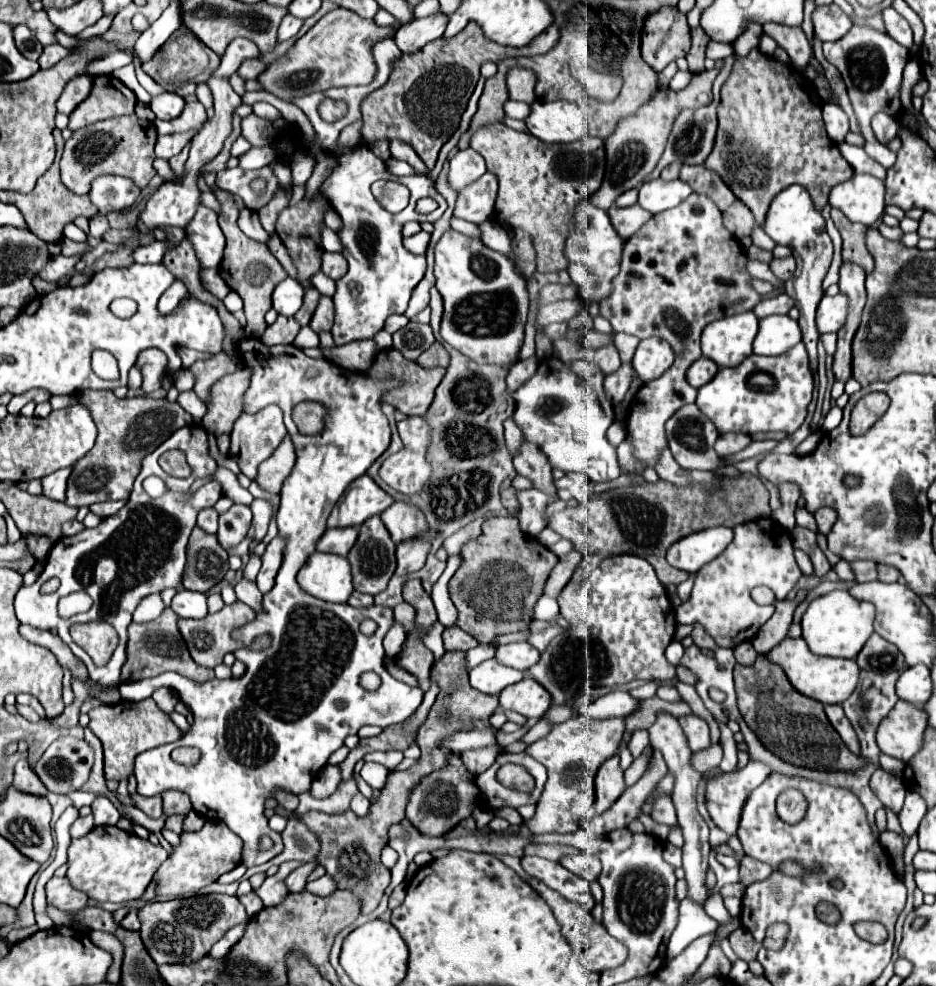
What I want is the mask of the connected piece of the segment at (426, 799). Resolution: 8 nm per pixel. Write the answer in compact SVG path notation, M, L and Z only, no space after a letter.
M458 755L448 757L448 765L440 771L434 771L426 779L420 781L418 787L410 793L410 801L406 807L406 819L428 837L442 837L452 831L462 819L470 817L472 809L476 807L478 787L474 785L474 777L468 773L464 763Z

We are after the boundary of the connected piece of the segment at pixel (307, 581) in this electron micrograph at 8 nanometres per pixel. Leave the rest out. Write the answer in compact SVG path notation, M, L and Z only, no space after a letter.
M320 551L308 557L296 581L308 595L330 603L346 603L354 591L348 559Z

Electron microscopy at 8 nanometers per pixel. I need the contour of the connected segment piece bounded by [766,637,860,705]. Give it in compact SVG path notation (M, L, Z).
M786 637L786 641L778 643L774 649L770 649L766 653L766 657L780 665L788 677L788 681L792 681L794 689L800 691L802 695L816 699L824 705L830 703L842 703L846 701L846 697L850 697L850 693L856 689L858 685L858 675L860 675L860 667L856 665L854 659L836 659L836 657L822 657L822 655L814 655L806 641L800 639L790 639Z

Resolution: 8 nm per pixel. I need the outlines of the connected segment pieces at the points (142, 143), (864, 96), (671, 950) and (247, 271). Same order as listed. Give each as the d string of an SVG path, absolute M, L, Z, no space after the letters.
M136 115L112 117L98 121L94 125L82 127L72 133L66 141L62 159L60 159L60 173L62 183L76 195L86 195L90 191L90 181L98 175L122 175L132 179L140 189L148 185L148 181L156 175L152 163L156 143L156 129L152 121L136 119Z
M854 25L842 39L838 39L834 43L824 43L824 57L840 71L840 75L848 87L848 95L850 95L854 113L858 117L862 135L866 139L864 151L868 153L870 159L878 161L882 167L886 167L886 169L892 167L896 161L896 153L892 153L888 147L884 147L876 141L876 137L870 129L870 119L878 111L884 111L888 115L898 115L902 111L898 89L902 83L904 65L910 59L908 49L902 47L900 43L896 43L886 33L874 31L870 27Z
M688 897L680 901L680 919L678 925L668 941L668 949L666 949L666 957L674 959L678 953L682 953L694 939L706 935L706 933L714 933L718 929L718 923L706 915L702 905L694 905L694 901L690 901Z
M212 187L218 203L220 203L220 229L226 237L226 249L224 249L224 259L222 263L218 265L218 271L220 271L220 277L226 281L226 285L236 291L242 301L244 301L244 313L246 313L246 335L248 337L262 337L264 329L266 329L266 321L264 321L264 315L266 311L272 307L272 291L274 287L284 281L288 275L286 271L282 269L282 265L278 263L278 259L268 251L268 247L264 243L258 243L250 237L246 237L240 227L236 225L236 219L238 219L238 207L234 203L234 197L218 187Z

